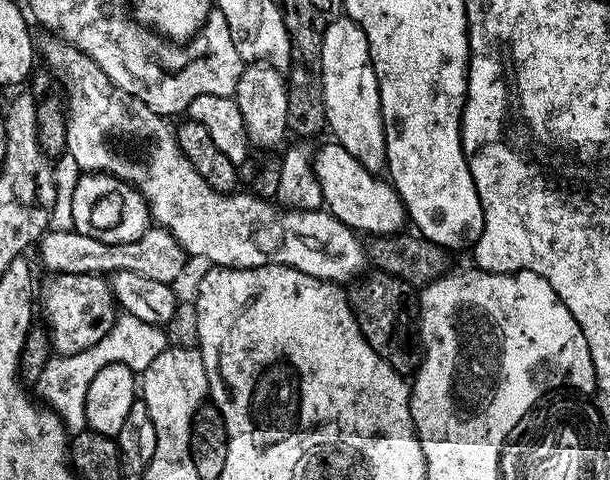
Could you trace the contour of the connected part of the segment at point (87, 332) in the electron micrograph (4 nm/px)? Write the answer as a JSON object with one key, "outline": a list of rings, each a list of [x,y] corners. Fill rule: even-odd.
{"outline":[[[57,273],[50,280],[47,290],[41,293],[41,313],[47,316],[52,350],[59,355],[73,355],[93,347],[97,339],[105,339],[117,316],[110,280],[98,273]]]}

